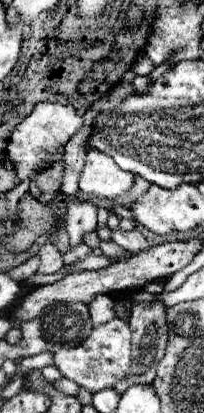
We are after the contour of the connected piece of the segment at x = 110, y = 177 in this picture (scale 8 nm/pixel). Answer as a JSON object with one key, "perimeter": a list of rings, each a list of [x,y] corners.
{"perimeter":[[[89,149],[85,159],[85,169],[79,179],[79,189],[103,199],[117,199],[133,189],[135,175],[119,169],[111,155]]]}

